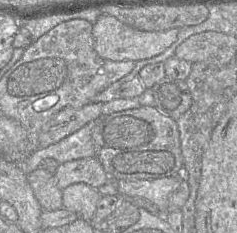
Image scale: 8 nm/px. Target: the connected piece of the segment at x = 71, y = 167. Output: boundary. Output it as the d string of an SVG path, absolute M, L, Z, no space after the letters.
M96 156L62 163L54 175L61 190L76 183L84 183L98 190L110 180Z

